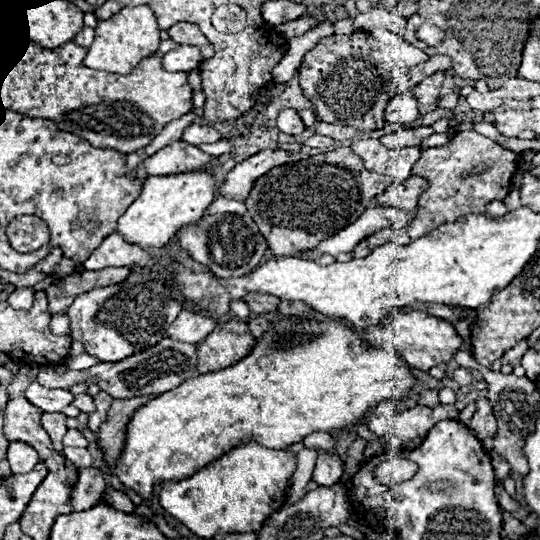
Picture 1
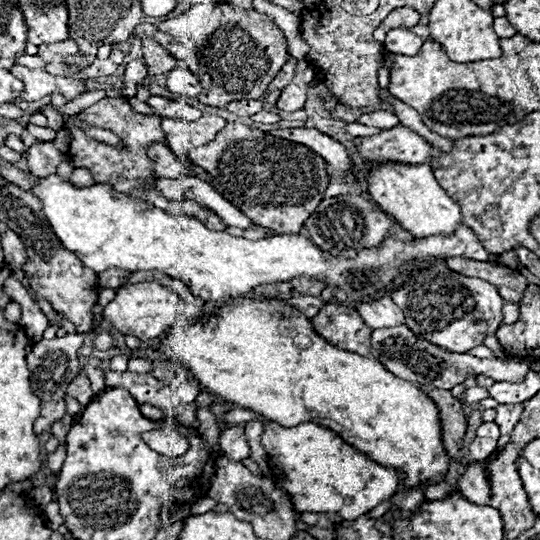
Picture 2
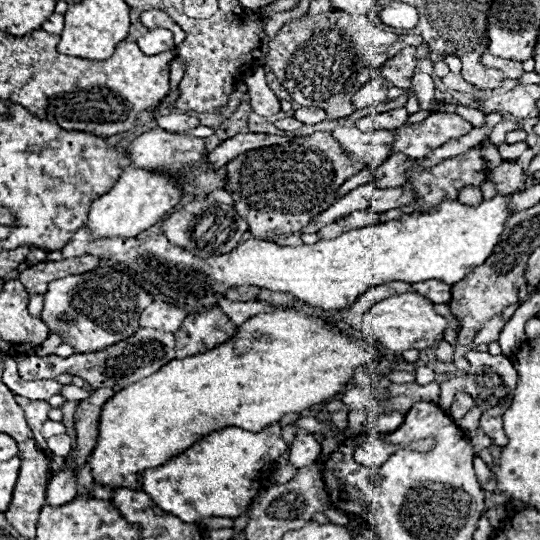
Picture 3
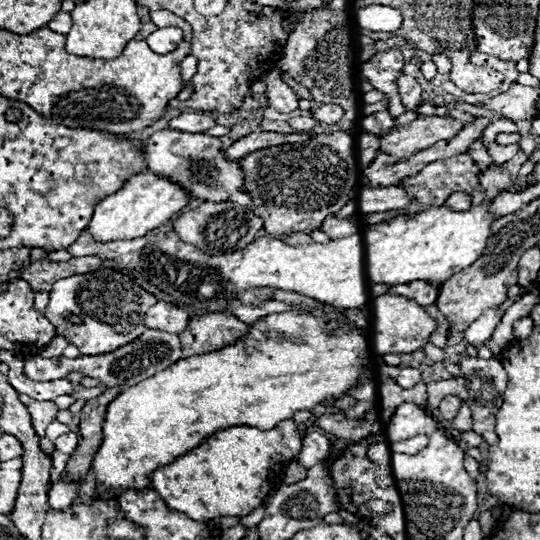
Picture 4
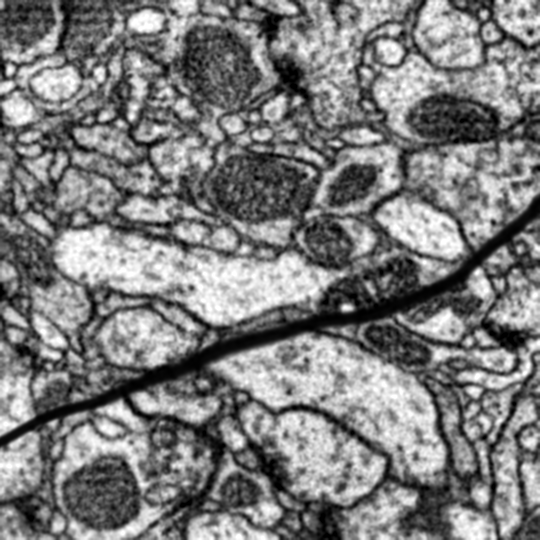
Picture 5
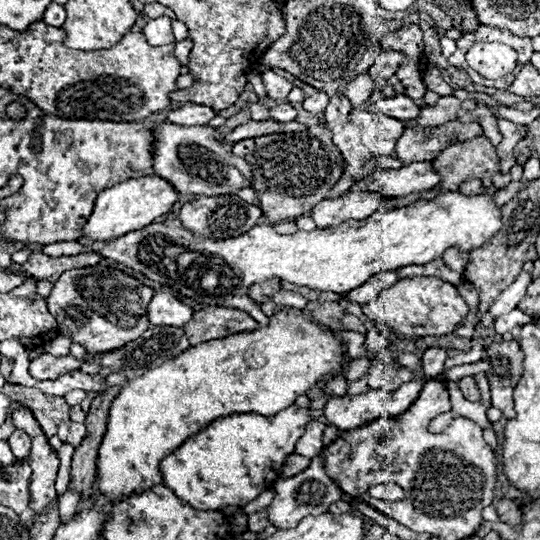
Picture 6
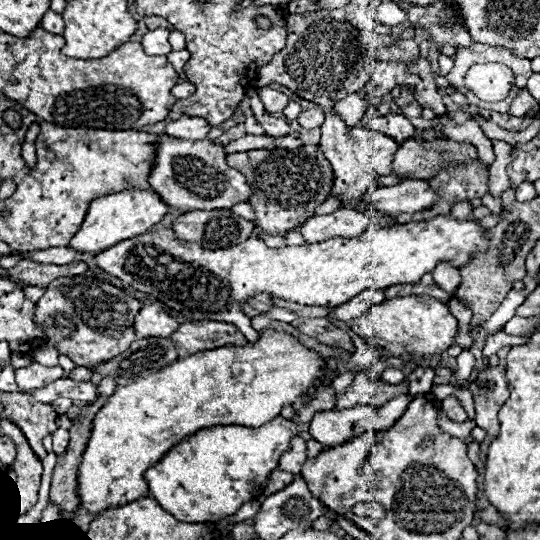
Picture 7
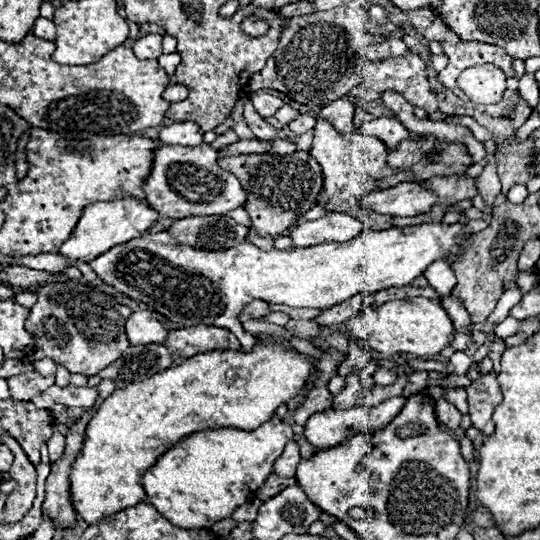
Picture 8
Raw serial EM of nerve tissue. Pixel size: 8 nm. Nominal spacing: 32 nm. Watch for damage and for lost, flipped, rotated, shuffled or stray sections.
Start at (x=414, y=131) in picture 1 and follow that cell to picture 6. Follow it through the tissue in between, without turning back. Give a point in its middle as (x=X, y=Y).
(x=403, y=108)

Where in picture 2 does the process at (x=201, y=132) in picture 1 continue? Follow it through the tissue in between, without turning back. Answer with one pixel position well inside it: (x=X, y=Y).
(x=386, y=120)

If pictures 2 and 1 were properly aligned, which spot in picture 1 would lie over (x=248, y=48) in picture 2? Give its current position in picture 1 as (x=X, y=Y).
(x=337, y=73)

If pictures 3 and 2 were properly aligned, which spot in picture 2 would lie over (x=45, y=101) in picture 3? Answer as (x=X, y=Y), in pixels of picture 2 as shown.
(x=510, y=105)

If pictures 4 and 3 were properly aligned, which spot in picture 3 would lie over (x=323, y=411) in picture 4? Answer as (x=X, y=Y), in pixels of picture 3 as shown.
(x=309, y=413)

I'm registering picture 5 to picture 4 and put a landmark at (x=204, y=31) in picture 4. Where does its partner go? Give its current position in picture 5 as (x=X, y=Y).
(x=351, y=42)

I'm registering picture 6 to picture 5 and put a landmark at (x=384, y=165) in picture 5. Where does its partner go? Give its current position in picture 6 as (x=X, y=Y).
(x=166, y=143)

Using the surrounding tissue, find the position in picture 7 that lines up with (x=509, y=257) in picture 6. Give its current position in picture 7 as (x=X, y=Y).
(x=499, y=278)

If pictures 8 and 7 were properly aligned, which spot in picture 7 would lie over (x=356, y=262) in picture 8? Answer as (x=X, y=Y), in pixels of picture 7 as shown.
(x=363, y=259)

